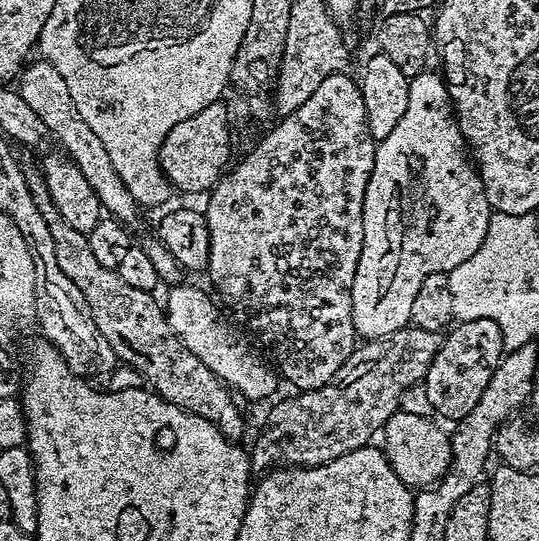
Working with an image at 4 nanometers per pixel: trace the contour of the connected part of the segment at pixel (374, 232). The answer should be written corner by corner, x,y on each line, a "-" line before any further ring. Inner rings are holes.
425,69
410,79
404,117
400,117
396,129
374,148
372,177
364,193
364,245
352,285
354,329
366,341
396,333
396,329
407,326
411,322
412,301
424,279
430,274
449,273
456,265
464,265
464,261
484,245
488,233
492,208
484,193
484,181
468,154
445,78
435,71

